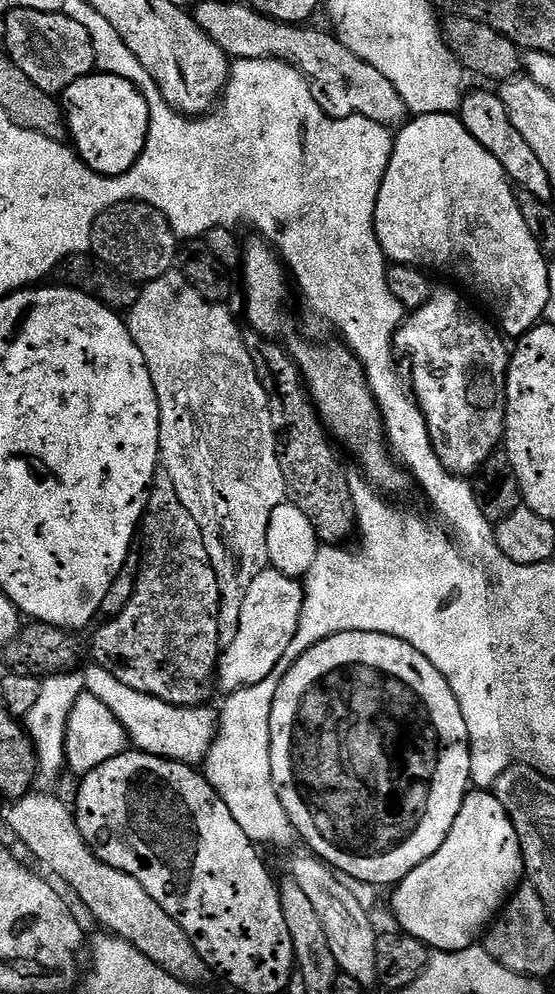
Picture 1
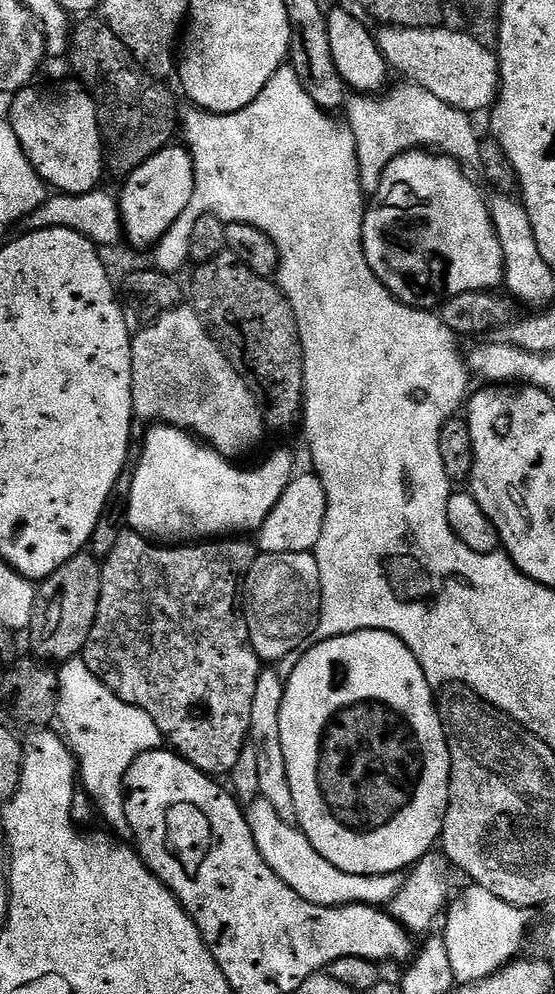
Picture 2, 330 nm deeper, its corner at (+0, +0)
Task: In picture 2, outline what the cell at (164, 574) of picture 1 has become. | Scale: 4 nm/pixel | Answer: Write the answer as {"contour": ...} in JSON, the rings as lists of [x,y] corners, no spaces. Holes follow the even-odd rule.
{"contour":[[[131,530],[121,531],[120,537],[114,545],[114,548],[110,551],[110,554],[102,560],[102,567],[100,573],[102,574],[102,590],[100,591],[100,597],[98,598],[98,614],[94,618],[94,626],[90,630],[90,638],[86,642],[82,658],[86,662],[88,669],[96,675],[101,682],[103,682],[108,689],[111,690],[118,698],[122,698],[122,702],[126,702],[130,706],[138,706],[142,710],[146,710],[146,714],[150,714],[150,718],[154,718],[154,726],[158,726],[158,730],[166,737],[166,744],[171,751],[176,755],[181,756],[186,762],[190,762],[200,772],[205,772],[206,775],[213,778],[227,777],[230,772],[234,770],[234,766],[237,765],[238,756],[242,754],[242,750],[245,745],[249,743],[248,739],[248,727],[250,726],[250,706],[252,705],[252,699],[254,698],[254,686],[258,682],[262,671],[262,661],[260,655],[254,650],[254,646],[250,642],[250,630],[248,624],[244,621],[244,614],[242,611],[242,585],[244,582],[245,574],[250,570],[250,566],[256,561],[258,555],[258,548],[255,543],[247,544],[247,539],[244,538],[220,538],[215,542],[196,542],[191,546],[161,546],[159,543],[151,540],[145,540],[143,536],[139,536],[137,532]]]}

